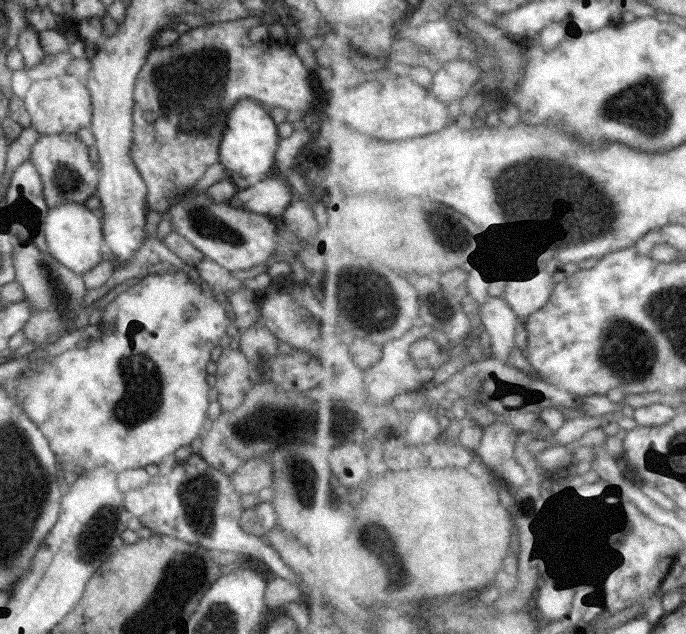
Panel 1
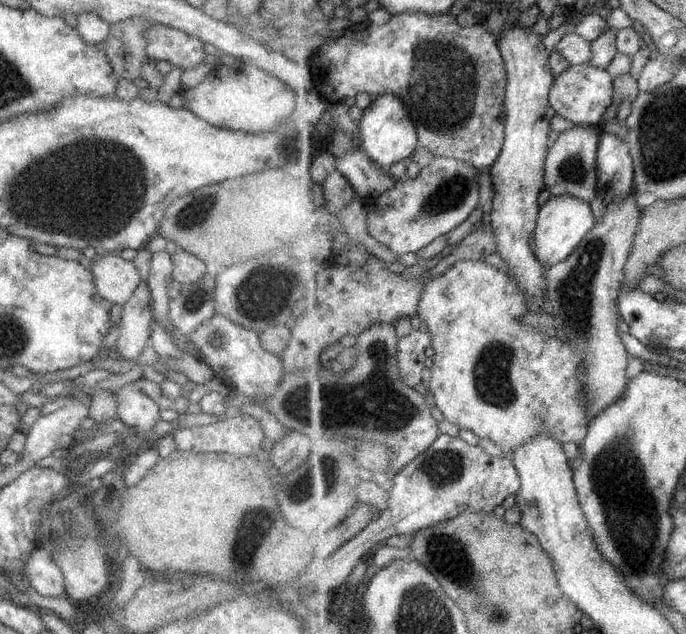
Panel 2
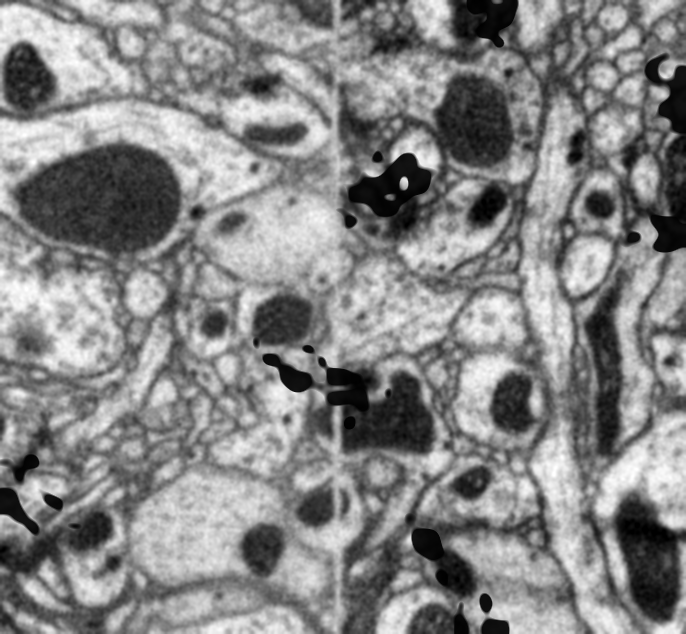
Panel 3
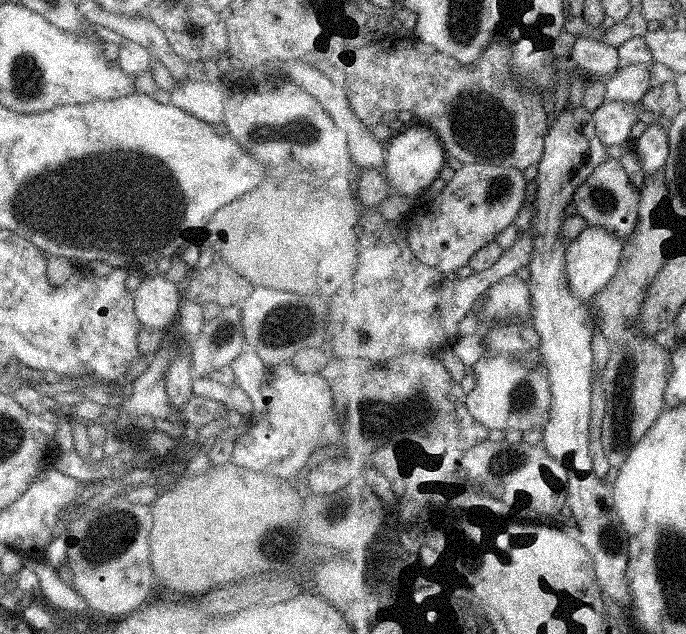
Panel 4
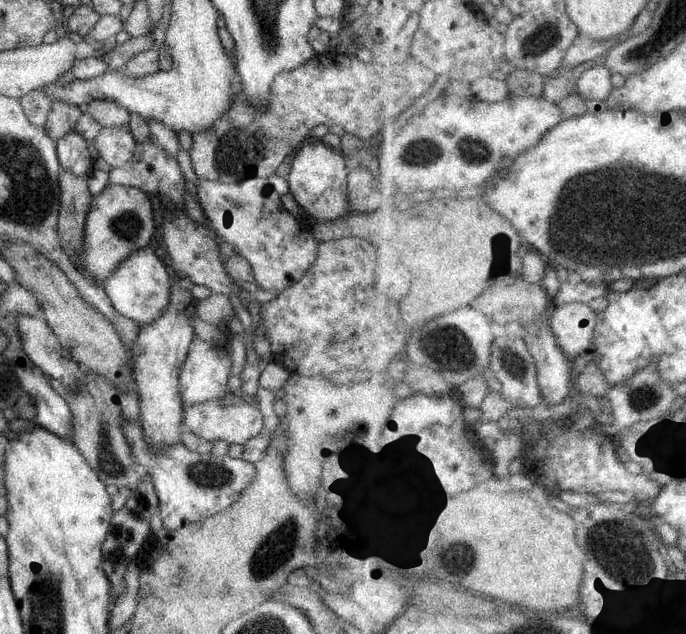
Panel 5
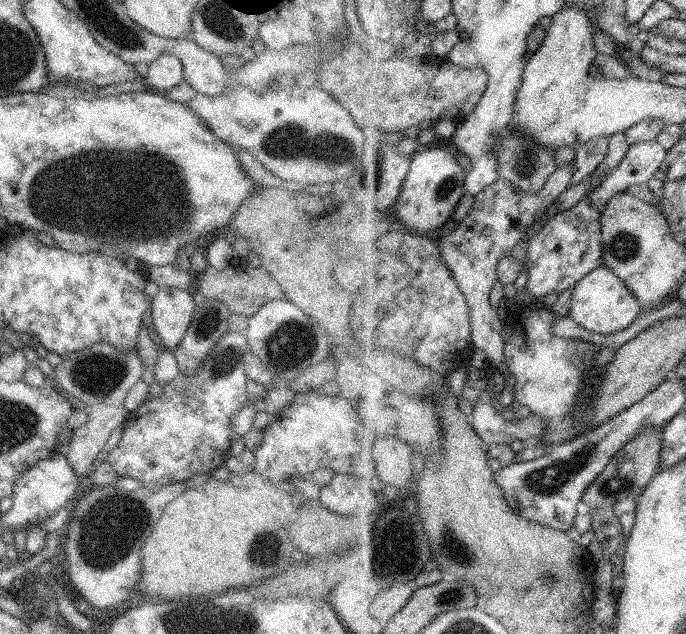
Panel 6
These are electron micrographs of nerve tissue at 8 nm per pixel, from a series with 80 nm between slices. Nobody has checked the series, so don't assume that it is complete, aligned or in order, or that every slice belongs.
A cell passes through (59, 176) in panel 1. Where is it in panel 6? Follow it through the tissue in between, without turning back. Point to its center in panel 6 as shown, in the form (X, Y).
(637, 242)

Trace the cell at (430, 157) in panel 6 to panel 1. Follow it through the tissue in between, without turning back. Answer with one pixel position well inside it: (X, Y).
(248, 138)

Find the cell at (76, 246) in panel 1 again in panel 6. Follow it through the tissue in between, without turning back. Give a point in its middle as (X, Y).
(603, 303)

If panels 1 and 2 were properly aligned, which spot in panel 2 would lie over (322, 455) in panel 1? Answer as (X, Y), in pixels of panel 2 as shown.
(316, 438)

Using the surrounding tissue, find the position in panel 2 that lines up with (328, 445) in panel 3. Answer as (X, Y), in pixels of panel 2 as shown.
(307, 427)

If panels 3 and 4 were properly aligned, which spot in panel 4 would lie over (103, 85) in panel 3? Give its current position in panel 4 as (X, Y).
(107, 90)

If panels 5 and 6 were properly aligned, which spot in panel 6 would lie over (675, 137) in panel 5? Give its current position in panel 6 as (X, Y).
(83, 116)

